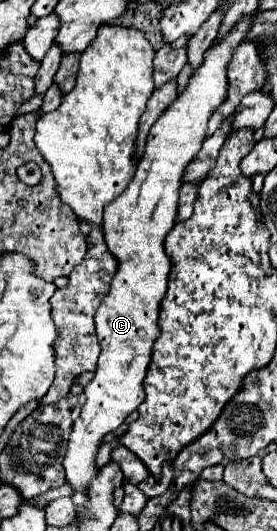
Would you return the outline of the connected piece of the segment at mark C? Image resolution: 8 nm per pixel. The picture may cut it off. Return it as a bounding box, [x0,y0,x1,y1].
[63,16,255,510]

